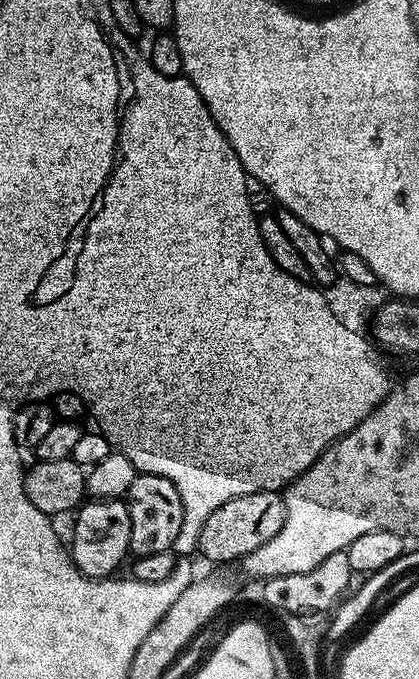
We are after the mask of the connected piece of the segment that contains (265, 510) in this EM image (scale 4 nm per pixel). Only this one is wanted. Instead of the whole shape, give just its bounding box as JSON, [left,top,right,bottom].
[198,492,286,564]

